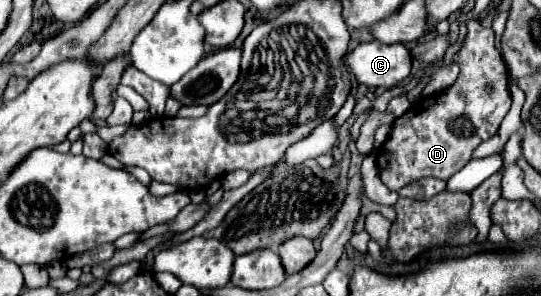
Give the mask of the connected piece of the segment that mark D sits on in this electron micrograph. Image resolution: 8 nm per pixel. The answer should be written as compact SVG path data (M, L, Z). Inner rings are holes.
M470 21L466 43L452 61L460 67L458 81L442 93L420 99L420 113L410 111L396 119L390 137L380 147L378 155L380 163L388 163L378 165L380 179L388 189L402 189L420 177L448 179L470 161L474 147L496 135L512 105L512 97L508 91L508 67L492 39L492 29Z

